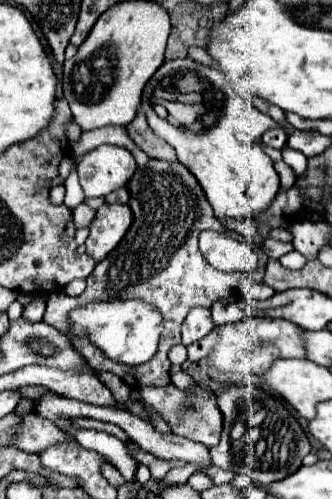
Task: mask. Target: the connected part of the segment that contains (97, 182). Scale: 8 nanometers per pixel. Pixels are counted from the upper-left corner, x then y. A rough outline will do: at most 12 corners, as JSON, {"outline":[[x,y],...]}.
{"outline":[[98,146],[78,164],[88,198],[126,186],[134,156]]}

